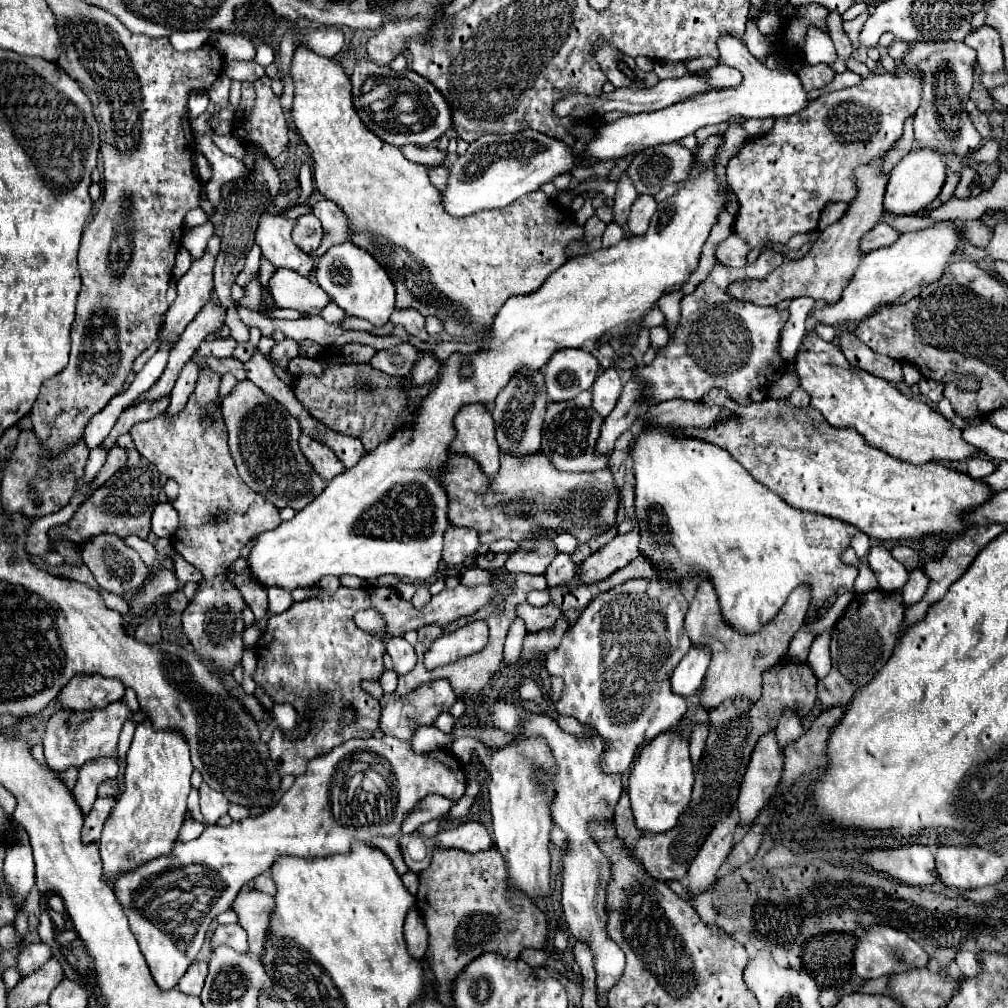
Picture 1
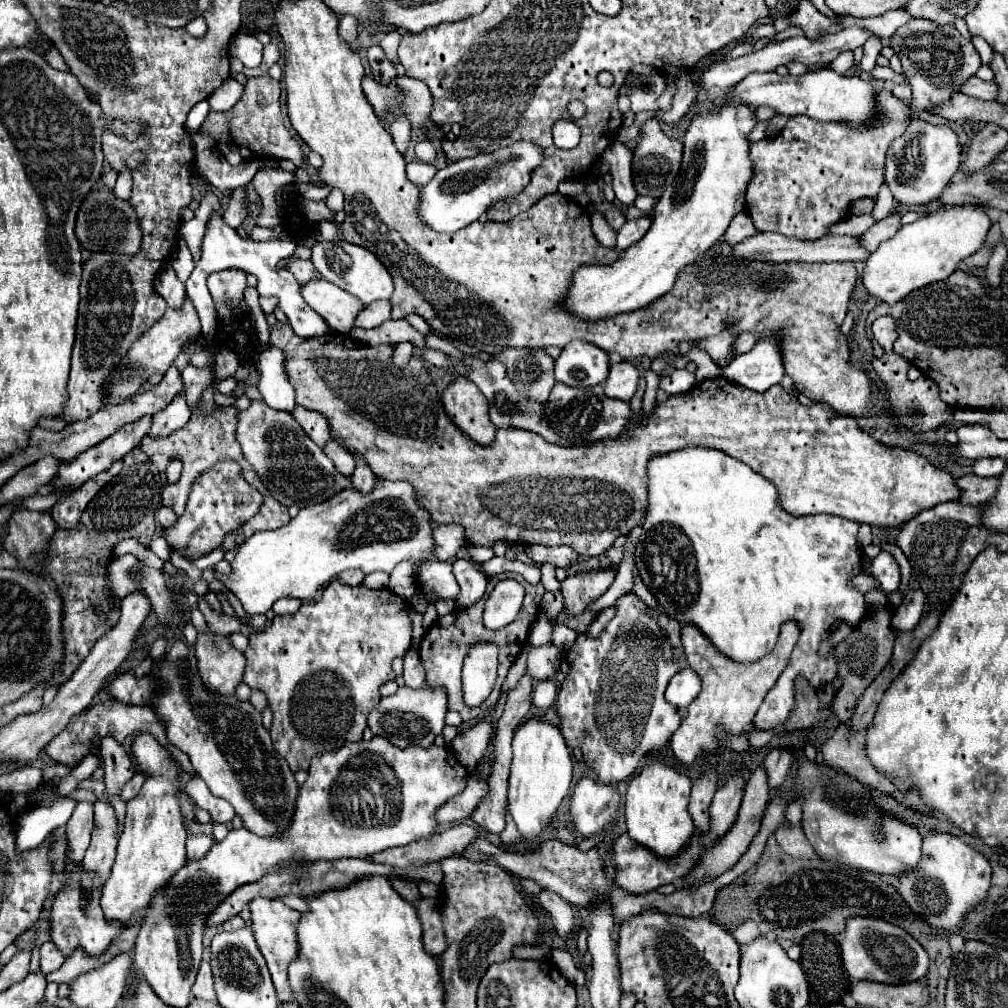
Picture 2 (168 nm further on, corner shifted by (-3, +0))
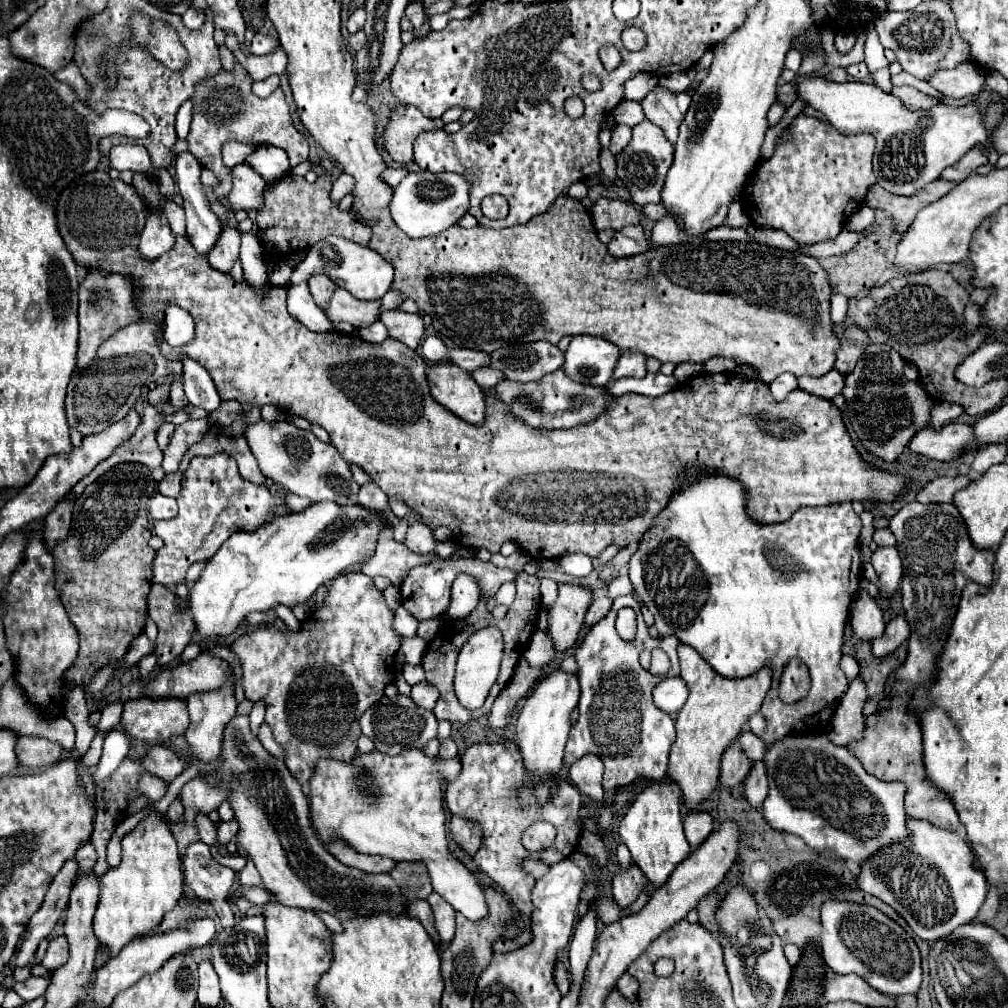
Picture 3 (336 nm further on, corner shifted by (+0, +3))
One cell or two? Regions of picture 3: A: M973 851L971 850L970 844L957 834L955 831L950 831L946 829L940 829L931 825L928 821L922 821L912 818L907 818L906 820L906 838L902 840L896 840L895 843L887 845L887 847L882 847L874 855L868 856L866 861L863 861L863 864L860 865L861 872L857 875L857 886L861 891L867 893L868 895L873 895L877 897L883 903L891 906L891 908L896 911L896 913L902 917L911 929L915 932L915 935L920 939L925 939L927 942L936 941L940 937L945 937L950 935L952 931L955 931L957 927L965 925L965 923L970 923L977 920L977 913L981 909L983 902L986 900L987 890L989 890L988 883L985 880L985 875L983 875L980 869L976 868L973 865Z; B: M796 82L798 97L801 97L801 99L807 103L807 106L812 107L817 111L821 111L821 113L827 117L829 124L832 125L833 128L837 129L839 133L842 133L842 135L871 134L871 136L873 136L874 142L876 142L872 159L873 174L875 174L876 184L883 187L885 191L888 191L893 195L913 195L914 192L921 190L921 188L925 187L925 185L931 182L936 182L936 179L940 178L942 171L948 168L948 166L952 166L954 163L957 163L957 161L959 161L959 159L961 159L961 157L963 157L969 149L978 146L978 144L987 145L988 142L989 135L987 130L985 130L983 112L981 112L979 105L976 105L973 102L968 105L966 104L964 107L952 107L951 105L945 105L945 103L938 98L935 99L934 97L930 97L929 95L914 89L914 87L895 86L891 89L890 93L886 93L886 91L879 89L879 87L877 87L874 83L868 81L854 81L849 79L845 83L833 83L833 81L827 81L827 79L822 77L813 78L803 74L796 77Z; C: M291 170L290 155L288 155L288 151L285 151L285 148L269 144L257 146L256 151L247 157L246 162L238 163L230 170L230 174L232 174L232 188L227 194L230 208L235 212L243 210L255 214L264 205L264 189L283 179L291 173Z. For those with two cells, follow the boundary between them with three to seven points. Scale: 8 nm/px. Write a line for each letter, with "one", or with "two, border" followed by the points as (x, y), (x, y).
A: one
B: two, border (889, 93), (906, 108), (910, 109), (924, 109), (942, 102)
C: two, border (245, 162), (262, 178), (265, 187)

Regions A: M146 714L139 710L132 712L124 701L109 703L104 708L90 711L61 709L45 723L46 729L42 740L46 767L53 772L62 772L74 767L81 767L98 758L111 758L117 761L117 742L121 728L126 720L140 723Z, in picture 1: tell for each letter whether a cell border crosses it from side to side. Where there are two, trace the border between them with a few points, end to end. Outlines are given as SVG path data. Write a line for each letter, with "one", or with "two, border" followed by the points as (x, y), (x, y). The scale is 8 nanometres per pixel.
A: one

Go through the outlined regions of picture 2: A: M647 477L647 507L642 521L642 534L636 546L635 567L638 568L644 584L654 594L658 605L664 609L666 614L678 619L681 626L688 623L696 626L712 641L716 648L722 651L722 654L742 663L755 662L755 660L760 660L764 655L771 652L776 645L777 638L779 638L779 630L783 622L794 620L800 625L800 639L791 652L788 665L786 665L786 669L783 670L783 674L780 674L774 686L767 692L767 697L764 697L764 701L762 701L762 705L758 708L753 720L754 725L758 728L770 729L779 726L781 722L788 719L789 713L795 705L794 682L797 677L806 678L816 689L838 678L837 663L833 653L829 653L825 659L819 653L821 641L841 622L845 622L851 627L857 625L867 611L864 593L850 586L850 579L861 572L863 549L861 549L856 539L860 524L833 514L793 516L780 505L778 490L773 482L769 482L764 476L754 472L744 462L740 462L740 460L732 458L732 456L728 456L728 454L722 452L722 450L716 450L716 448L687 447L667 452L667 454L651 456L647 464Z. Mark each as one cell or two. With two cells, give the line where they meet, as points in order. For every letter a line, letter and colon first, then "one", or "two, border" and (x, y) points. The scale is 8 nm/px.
A: one

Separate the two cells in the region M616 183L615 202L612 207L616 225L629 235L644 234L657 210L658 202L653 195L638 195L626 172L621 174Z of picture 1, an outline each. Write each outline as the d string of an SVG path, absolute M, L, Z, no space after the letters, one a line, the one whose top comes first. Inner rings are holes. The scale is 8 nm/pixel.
M626 172L621 174L616 183L615 202L612 207L614 210L614 221L616 225L621 227L622 231L626 231L628 215L630 215L631 206L637 199L638 193L633 181L630 181L629 175Z
M638 195L631 206L628 222L626 222L627 234L633 236L644 234L651 217L657 210L657 204L653 195Z

